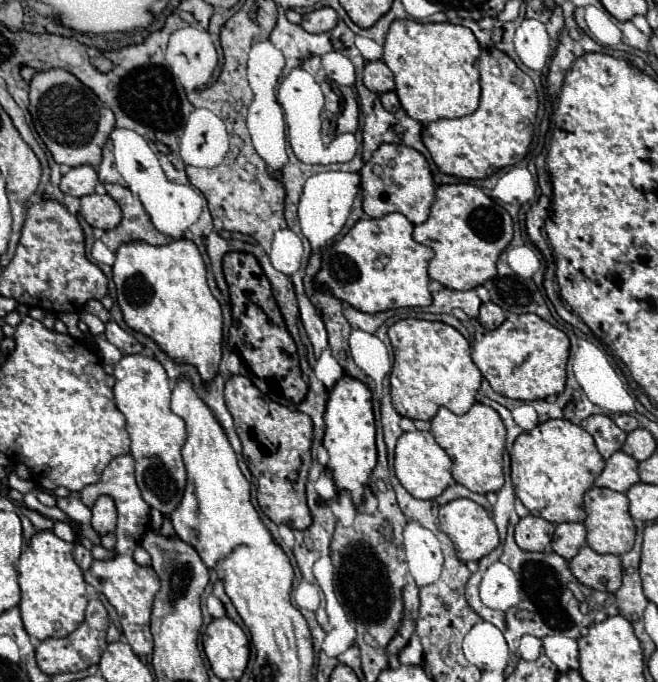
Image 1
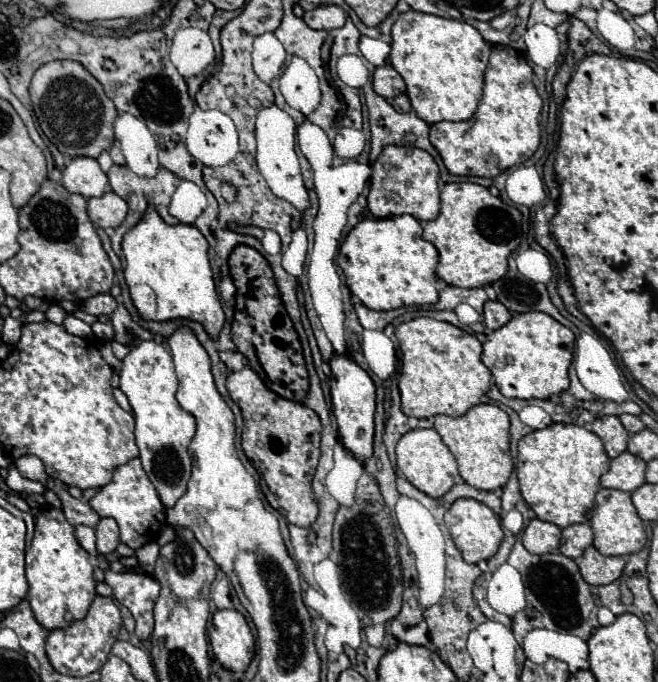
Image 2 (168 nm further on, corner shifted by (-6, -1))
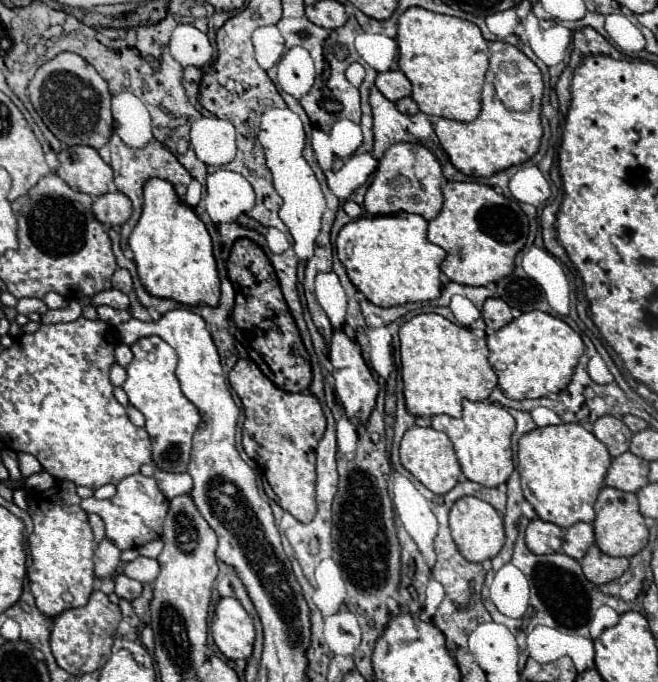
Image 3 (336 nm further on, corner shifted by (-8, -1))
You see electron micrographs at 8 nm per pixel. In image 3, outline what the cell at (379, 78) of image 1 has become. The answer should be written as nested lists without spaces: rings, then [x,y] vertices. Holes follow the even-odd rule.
[[[387,71],[377,75],[377,89],[389,99],[389,101],[399,101],[403,97],[411,95],[411,83],[401,71]]]

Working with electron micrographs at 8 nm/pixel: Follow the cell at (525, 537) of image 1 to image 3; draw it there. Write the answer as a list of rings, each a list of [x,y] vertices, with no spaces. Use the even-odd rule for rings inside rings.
[[[533,519],[525,529],[525,541],[529,551],[535,555],[547,555],[561,551],[565,531],[555,523],[547,523],[543,519]]]

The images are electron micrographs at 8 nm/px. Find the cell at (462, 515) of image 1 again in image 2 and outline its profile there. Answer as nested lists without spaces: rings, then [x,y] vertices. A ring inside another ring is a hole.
[[[457,499],[451,509],[445,513],[445,527],[449,529],[457,549],[461,551],[467,563],[477,563],[481,559],[491,559],[503,539],[503,529],[499,517],[485,505],[475,499]]]

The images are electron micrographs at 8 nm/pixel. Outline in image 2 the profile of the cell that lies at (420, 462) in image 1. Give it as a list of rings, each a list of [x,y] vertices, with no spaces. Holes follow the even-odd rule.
[[[413,429],[403,435],[397,443],[397,467],[411,485],[435,499],[443,497],[453,485],[463,482],[457,471],[457,459],[451,455],[435,429]]]

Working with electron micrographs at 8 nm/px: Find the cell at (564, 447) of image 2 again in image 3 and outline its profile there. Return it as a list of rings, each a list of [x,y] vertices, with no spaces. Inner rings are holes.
[[[561,423],[561,425],[551,425],[551,427],[537,427],[531,433],[523,435],[519,439],[517,449],[517,471],[521,475],[521,487],[523,487],[523,495],[525,499],[533,505],[533,509],[537,511],[537,515],[543,521],[555,523],[563,529],[579,523],[579,521],[587,521],[591,523],[595,519],[595,511],[593,505],[597,501],[597,495],[603,487],[607,469],[611,465],[611,455],[607,451],[607,447],[589,431],[585,431],[581,425],[577,423]]]

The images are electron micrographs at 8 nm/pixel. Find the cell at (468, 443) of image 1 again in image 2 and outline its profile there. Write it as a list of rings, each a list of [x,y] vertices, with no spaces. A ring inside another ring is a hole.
[[[481,403],[471,407],[461,417],[435,415],[435,431],[455,455],[459,463],[459,473],[465,483],[483,491],[505,487],[513,471],[513,461],[509,455],[509,415],[503,409],[493,403]]]

